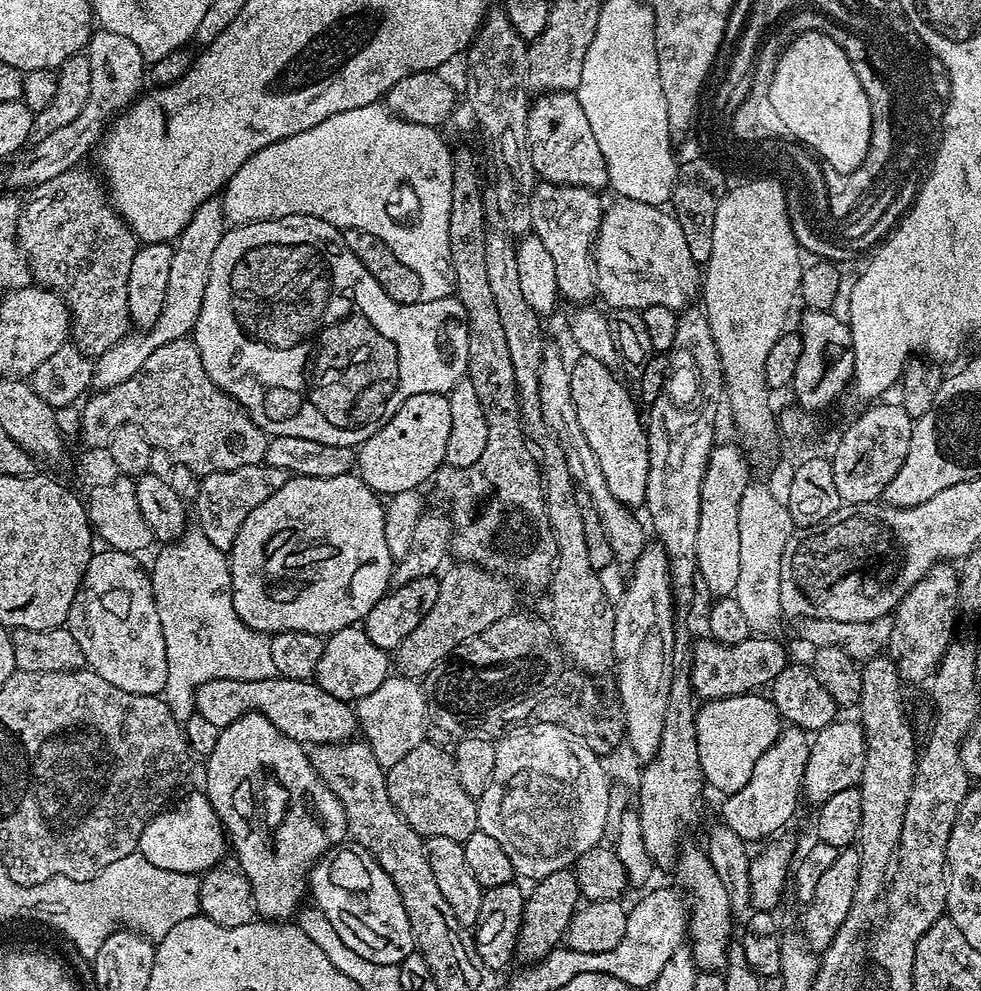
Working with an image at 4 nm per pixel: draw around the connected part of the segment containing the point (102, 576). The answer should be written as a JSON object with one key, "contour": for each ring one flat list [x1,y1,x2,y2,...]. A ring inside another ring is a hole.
{"contour":[[115,550,97,551,86,566,86,574,80,583,78,594,70,606,67,627,74,634,74,642,84,655,85,665,91,671,106,678,110,686,126,690,130,694,160,696,166,686,166,642,162,638,162,626,158,618,156,599,152,597,152,582,149,573,139,564,131,552]]}

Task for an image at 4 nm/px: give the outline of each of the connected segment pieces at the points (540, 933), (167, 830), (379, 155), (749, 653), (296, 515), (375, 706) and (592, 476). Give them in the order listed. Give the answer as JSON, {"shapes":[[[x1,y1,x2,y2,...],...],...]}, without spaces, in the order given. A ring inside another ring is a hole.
{"shapes":[[[571,871,555,872,531,885,524,901,522,926,516,943,515,959,535,962,546,958,565,939,572,916,581,907,582,897,575,875]],[[203,791,184,796,176,805,165,807,142,830,138,855,158,870,174,870,182,874,203,874,221,863,224,851,229,851,228,837,218,814,210,806]],[[379,103,358,106,358,110,346,110,342,114,334,114,326,118,326,122,318,122,310,130,304,130,302,134,294,134,296,144,288,144,288,152,272,152,272,168,248,168,243,165,232,175,226,187,222,192,222,207,224,210,225,221,229,225,239,226,242,224,252,224,256,220,280,220,283,216,313,216,319,220,330,222,333,229,347,230,357,228,363,232,374,234,374,238,380,239,388,244,391,252,396,253,398,262,410,266,418,278,420,284,430,284,430,280,436,282,436,286,450,286,448,284,448,271,452,268,450,262,450,194,452,193,452,153,451,147,444,148,444,140,440,137,441,133,436,130,430,130,426,126,417,124,405,124,403,120,397,118],[400,188,405,188,412,196,412,211,410,218,403,224,403,219,398,218,398,213,394,210,390,202,394,199,394,194]],[[705,636,693,643,693,693,703,701,720,700,722,697,749,695,771,685,774,678,789,663,785,648,772,636,749,636,740,643,725,645]],[[349,474,339,476,338,478,306,478,305,476,291,477,286,486,279,488,258,510,242,522,238,529,238,538,234,538,232,551,230,553,230,571,232,574,232,605,238,614,241,622,252,629,254,632,261,634,275,634,277,632,309,632,315,636,327,637,329,634,359,625,370,610,374,610,374,602,378,602,389,591,390,581,392,579,392,570,394,561,388,543,386,542,384,530,384,513,385,505,380,504,381,497,367,488,359,475]],[[399,674,389,675,382,686,374,690,374,694,366,694,366,698,355,701,354,707,362,739,370,746,374,758,385,770,392,768,394,762,402,762,402,758,406,758,414,746,425,743,428,701,423,687,417,681,407,680]],[[552,350,545,351,538,386,542,418,556,440,564,447,564,457,572,475,572,483,579,488,579,491,590,494,594,510,598,510,598,518,602,522,602,530,606,530,606,538,612,547,613,557,621,565,632,566,642,554,646,543,644,528,640,525,639,518,632,513,635,511,629,505,618,502,618,498,610,494,610,486,606,486,606,474,602,474,602,466,598,466,598,458,595,457,594,450,590,450,590,442,586,442,582,426,578,426,578,410,574,406,574,394,570,386,571,377,569,365,567,363,564,365,563,358]]]}

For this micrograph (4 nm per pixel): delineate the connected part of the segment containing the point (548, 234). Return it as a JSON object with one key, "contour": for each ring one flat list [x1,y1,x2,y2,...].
{"contour":[[537,183,533,190,530,202,530,218,532,219,531,231,538,238,542,238,542,246,550,253,550,259,554,261,554,278,558,282,558,293,568,300,573,300,576,306,584,306,589,303,591,296,597,295,596,291,596,265,594,263,594,245,600,234,600,222,602,219,602,204,595,191,586,188,574,188,570,184]]}

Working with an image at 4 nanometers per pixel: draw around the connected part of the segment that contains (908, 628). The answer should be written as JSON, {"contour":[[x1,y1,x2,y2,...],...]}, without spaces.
{"contour":[[940,562,920,580,896,607,892,622,890,656,896,662,901,681,920,684,940,665,944,651,954,640,952,627,960,608,960,577,951,563]]}

